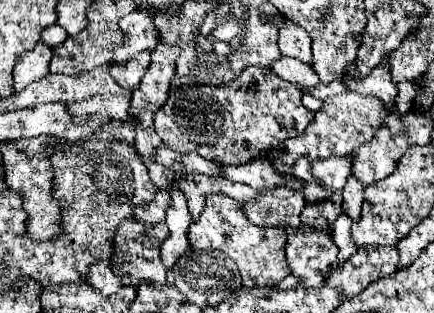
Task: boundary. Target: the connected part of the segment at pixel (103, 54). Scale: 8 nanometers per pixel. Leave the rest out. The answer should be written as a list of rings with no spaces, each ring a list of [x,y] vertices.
[[[90,22],[82,38],[66,38],[52,48],[52,74],[80,74],[112,60],[112,50],[122,42],[122,32],[116,22]]]

